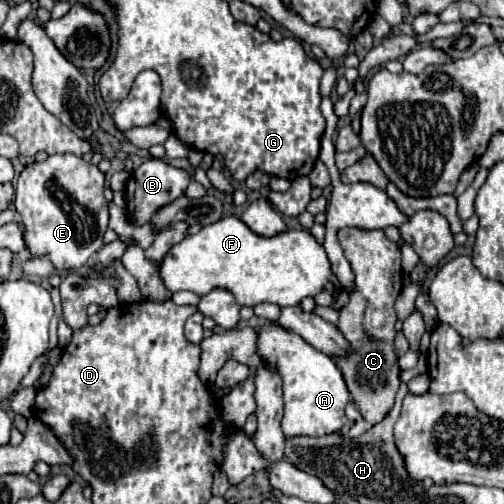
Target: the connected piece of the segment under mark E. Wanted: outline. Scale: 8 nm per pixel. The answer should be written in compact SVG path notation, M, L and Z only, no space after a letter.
M73 153L49 155L43 163L27 165L17 181L15 209L21 215L31 255L49 255L59 271L83 267L101 249L107 231L109 211L103 185L105 175L99 167Z

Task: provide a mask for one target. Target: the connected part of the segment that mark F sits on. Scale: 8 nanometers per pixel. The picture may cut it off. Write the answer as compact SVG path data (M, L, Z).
M233 215L203 227L197 235L185 237L179 245L171 247L161 263L161 277L171 291L189 289L197 295L205 295L205 291L213 287L225 287L235 295L239 305L247 307L255 307L263 301L291 307L321 291L335 293L341 289L323 245L317 243L307 229L291 229L263 237Z

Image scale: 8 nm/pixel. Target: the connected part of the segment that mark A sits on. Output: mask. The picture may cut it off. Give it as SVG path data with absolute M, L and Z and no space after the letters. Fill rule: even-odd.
M265 323L257 329L257 355L265 363L267 369L273 369L283 379L283 401L285 401L285 415L281 421L285 437L323 437L329 433L341 431L341 427L347 423L345 417L345 405L349 403L349 389L341 375L339 365L325 353L313 349L305 339L299 335L285 331L277 323Z

